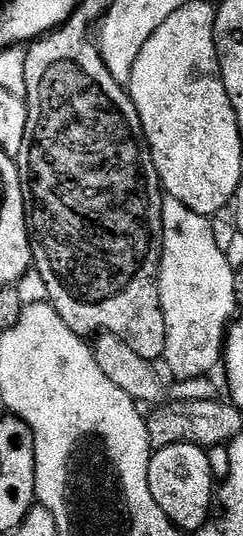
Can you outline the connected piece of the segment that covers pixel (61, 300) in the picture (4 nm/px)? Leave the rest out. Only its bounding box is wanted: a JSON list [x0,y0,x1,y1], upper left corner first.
[16,48,165,362]

